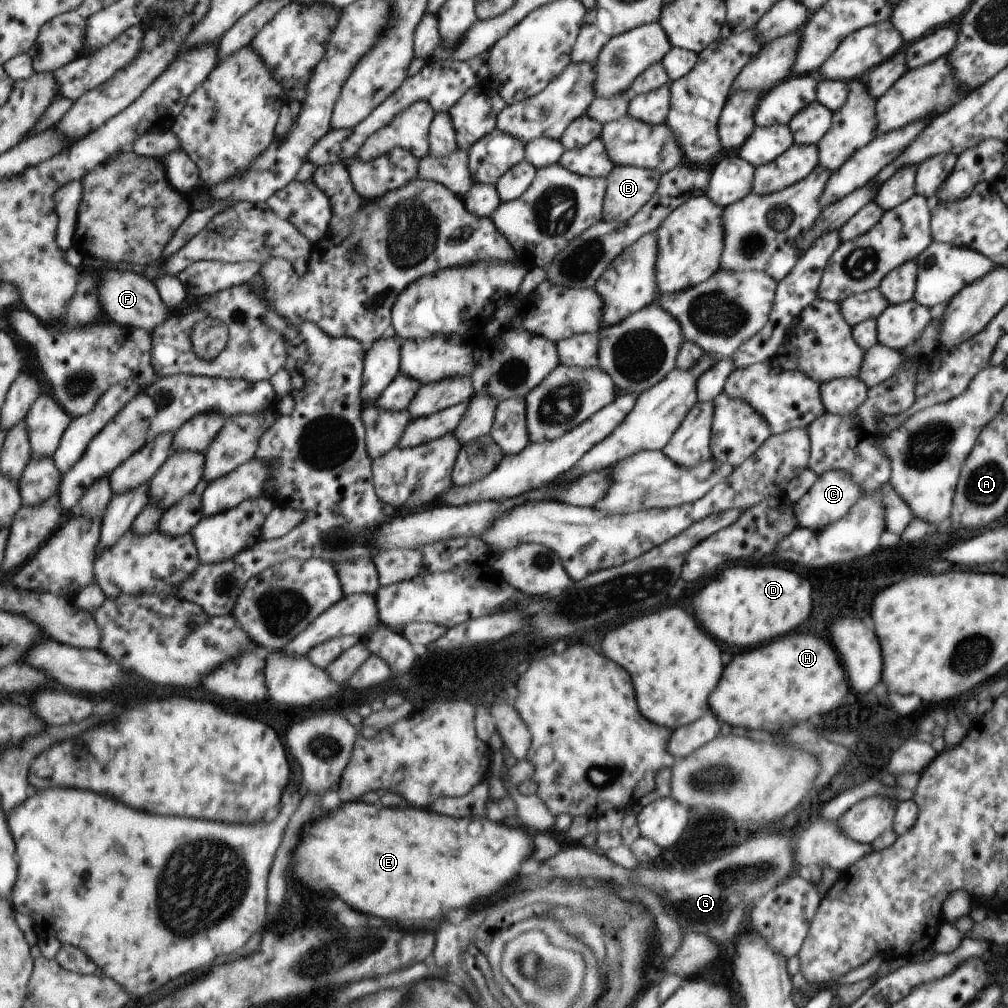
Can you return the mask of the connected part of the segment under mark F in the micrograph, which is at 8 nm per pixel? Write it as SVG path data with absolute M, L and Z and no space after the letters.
M109 268L105 270L107 278L103 280L103 310L107 318L117 321L123 326L143 328L152 333L159 324L163 324L169 318L170 308L165 304L162 296L157 292L154 284L144 273L137 274L129 270L118 270Z

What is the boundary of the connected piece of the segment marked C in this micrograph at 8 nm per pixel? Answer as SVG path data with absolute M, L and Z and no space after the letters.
M838 469L827 471L816 478L811 488L794 503L795 520L799 527L823 530L825 526L842 519L858 502L859 496L861 496L861 488L855 484L849 473Z

